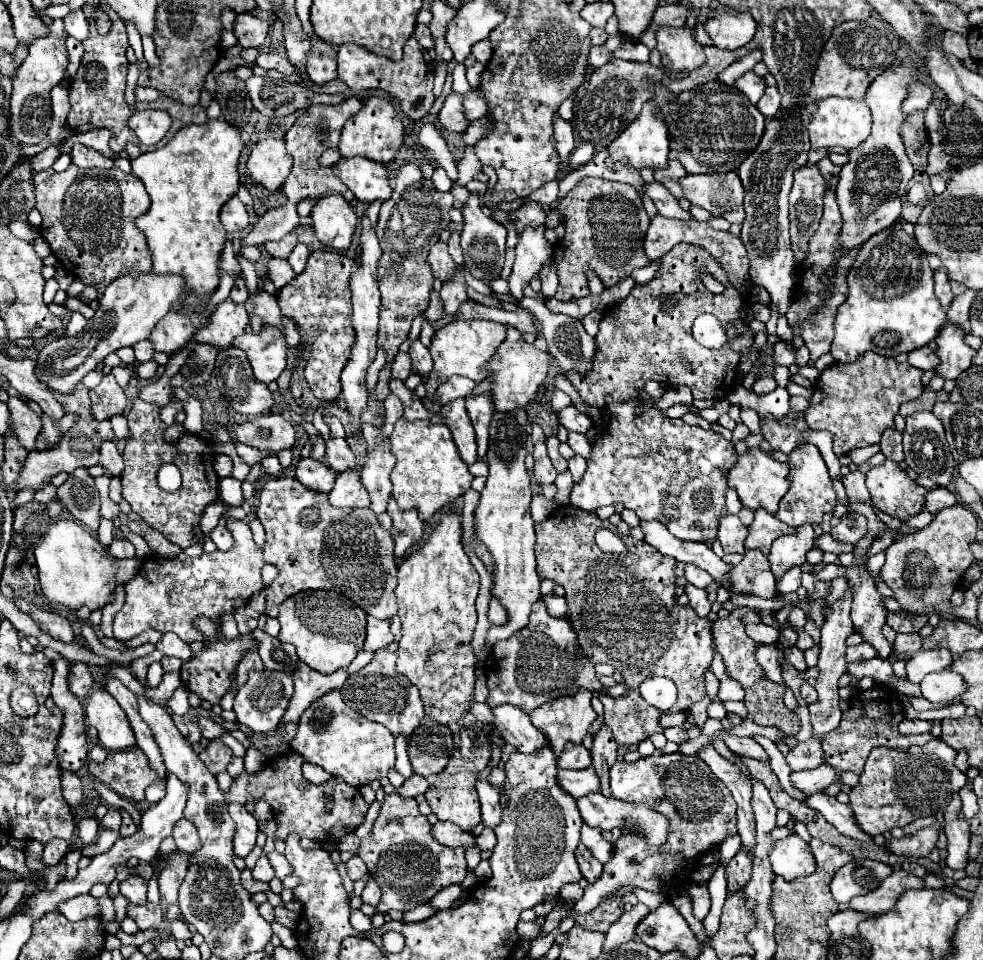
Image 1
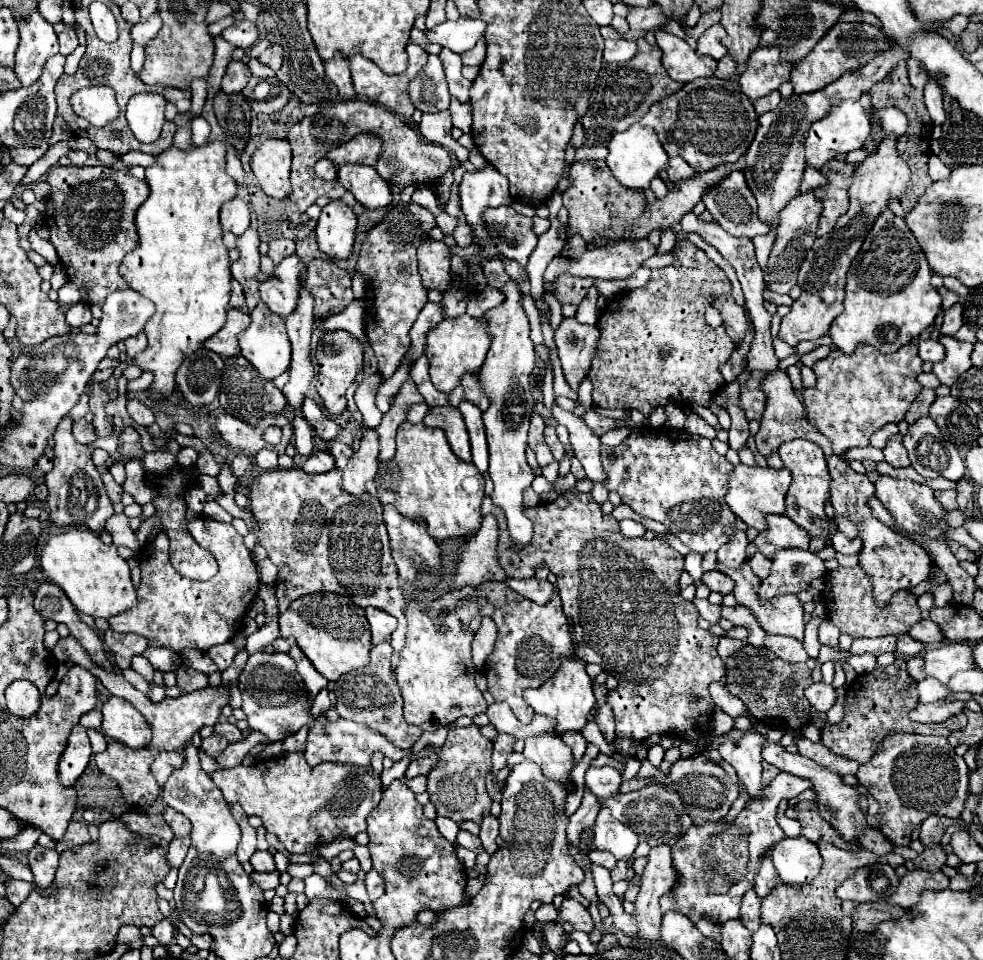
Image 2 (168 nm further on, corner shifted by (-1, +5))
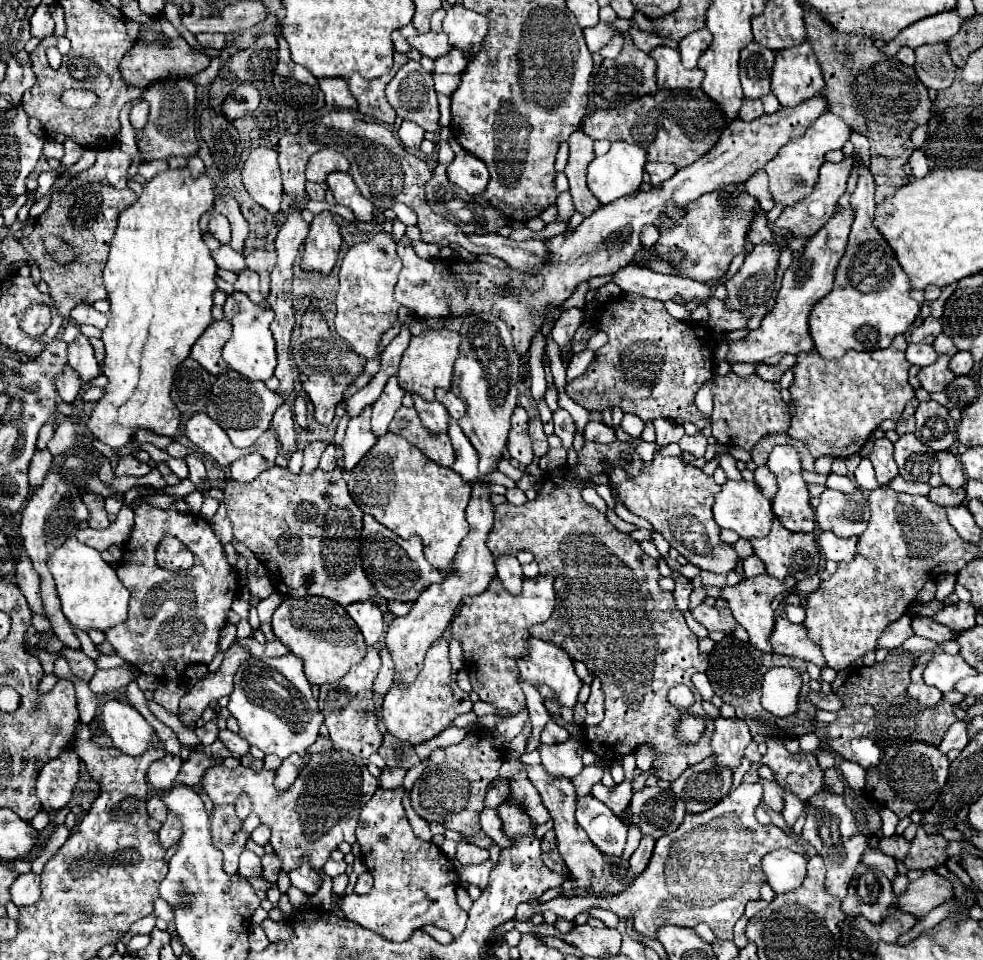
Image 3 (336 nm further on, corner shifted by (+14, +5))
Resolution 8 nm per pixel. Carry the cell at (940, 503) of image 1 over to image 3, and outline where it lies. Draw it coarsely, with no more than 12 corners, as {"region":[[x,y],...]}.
{"region":[[945,486],[931,488],[929,500],[943,508],[959,506],[965,490],[953,492]]}

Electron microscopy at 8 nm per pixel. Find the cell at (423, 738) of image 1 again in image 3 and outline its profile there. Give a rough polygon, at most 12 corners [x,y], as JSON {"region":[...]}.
{"region":[[385,768],[379,784],[383,788],[403,786],[405,768]]}

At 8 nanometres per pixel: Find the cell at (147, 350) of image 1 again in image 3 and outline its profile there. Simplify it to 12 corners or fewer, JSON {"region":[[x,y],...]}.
{"region":[[79,304],[70,317],[80,325],[105,328],[107,315]]}

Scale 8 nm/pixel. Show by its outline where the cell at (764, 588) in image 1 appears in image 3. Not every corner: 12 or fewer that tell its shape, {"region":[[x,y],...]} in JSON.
{"region":[[757,556],[743,560],[745,578],[753,578],[765,572]]}

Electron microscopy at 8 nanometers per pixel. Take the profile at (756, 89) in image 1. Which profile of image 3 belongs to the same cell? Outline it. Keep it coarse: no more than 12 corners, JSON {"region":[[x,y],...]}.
{"region":[[757,42],[741,50],[745,98],[769,94],[773,52]]}

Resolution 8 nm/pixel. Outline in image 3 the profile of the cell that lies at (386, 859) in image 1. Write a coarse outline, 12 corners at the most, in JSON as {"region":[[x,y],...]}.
{"region":[[403,788],[357,824],[375,884],[347,920],[391,942],[435,924],[459,936],[453,862],[413,834]]}

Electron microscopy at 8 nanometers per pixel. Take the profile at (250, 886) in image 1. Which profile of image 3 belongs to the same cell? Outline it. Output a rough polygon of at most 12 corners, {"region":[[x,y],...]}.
{"region":[[275,854],[261,858],[261,878],[277,882],[281,862]]}

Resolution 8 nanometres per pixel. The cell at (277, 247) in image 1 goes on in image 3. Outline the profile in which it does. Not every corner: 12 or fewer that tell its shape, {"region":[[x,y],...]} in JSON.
{"region":[[257,248],[245,256],[249,270],[261,276],[261,292],[269,294],[275,252]]}

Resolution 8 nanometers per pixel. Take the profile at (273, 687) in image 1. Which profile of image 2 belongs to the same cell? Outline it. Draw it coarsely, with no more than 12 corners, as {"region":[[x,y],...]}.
{"region":[[250,654],[242,710],[252,730],[282,742],[326,714],[310,714],[296,662]]}

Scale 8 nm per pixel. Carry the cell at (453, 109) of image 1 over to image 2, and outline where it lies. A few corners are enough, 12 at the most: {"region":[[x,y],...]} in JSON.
{"region":[[450,112],[424,114],[418,130],[428,142],[448,148],[458,162],[468,150],[452,136]]}

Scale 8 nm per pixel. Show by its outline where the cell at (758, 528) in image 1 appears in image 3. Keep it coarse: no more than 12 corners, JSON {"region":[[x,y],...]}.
{"region":[[773,518],[753,538],[767,574],[803,580],[819,570],[813,534],[795,534]]}

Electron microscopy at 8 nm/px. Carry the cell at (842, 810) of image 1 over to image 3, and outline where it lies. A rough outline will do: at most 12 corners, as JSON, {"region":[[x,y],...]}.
{"region":[[867,848],[861,862],[881,870],[889,880],[897,876],[895,860],[881,850]]}

